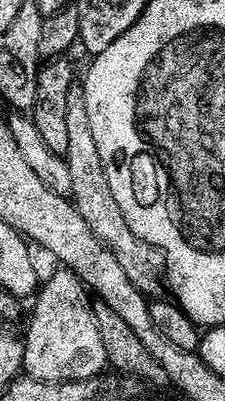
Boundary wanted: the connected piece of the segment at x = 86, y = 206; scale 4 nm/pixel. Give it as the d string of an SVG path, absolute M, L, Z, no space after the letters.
M74 85L67 97L67 126L71 128L71 142L67 145L65 160L67 169L71 169L71 185L73 193L71 202L77 212L91 225L91 233L115 253L119 265L123 265L123 273L131 277L131 281L146 297L157 297L163 291L163 272L165 261L160 251L134 233L131 225L127 225L127 217L123 217L123 209L119 209L119 201L115 201L115 193L111 193L111 181L107 181L107 173L103 169L103 157L99 157L99 145L95 145L95 133L91 133L91 117L87 113L87 97L84 86Z

